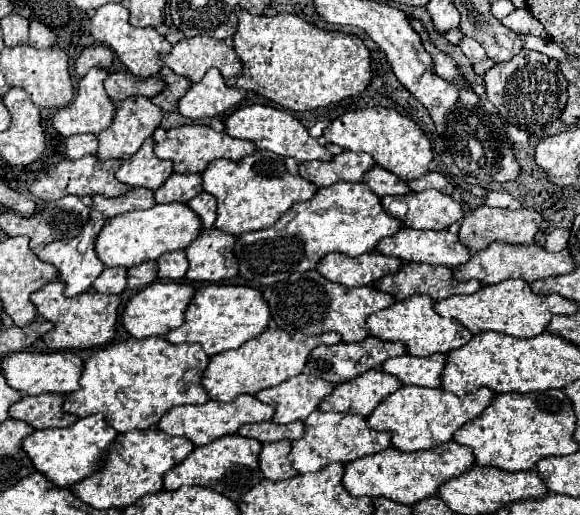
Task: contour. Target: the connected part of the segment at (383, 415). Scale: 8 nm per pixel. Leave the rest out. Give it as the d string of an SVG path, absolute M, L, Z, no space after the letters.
M400 387L396 393L386 397L374 413L368 417L368 425L376 431L392 433L392 445L400 451L420 451L432 449L440 443L446 443L454 437L456 429L460 429L466 421L478 417L490 401L494 401L496 393L488 387L482 387L476 393L458 397L454 393L442 389L428 389L428 387Z

